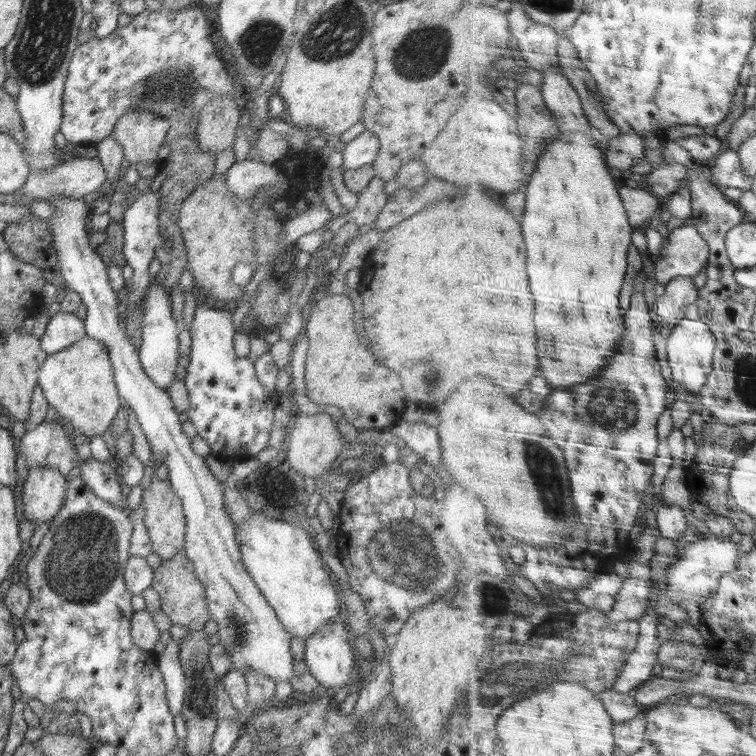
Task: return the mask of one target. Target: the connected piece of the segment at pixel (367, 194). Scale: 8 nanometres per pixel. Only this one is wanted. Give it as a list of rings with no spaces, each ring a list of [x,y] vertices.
[[[373,174],[365,189],[358,194],[357,205],[346,215],[348,221],[357,224],[359,232],[367,229],[378,218],[377,214],[387,203],[388,195],[384,191],[384,183],[378,175]]]

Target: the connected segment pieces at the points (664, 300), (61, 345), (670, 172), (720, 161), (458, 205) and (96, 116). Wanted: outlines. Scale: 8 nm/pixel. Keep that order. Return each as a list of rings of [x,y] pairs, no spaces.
[[[678,277],[666,286],[666,293],[656,300],[654,311],[658,314],[658,332],[670,338],[681,318],[686,318],[686,308],[700,298],[698,286],[692,277]]]
[[[61,310],[50,317],[39,343],[42,350],[54,354],[64,350],[84,335],[86,335],[84,321],[71,312]]]
[[[682,163],[673,165],[660,165],[645,177],[645,186],[657,196],[673,196],[676,194],[682,182],[687,181],[689,176],[689,168]]]
[[[724,148],[709,173],[714,183],[722,189],[740,188],[744,192],[754,192],[755,177],[746,176],[739,151]]]
[[[464,192],[464,194],[458,194],[454,198],[454,204],[450,204],[450,206],[438,202],[434,206],[428,206],[422,212],[406,218],[404,222],[395,224],[390,230],[384,232],[384,236],[374,250],[367,255],[362,266],[363,275],[362,282],[360,282],[364,286],[364,290],[360,290],[360,284],[358,285],[361,300],[364,300],[364,330],[372,342],[372,352],[378,358],[378,362],[388,366],[390,370],[397,372],[400,376],[407,400],[417,404],[428,402],[428,404],[438,405],[438,400],[446,398],[460,380],[472,378],[472,376],[478,376],[478,378],[488,376],[492,382],[498,382],[500,386],[504,386],[506,392],[512,396],[512,394],[528,388],[530,380],[540,372],[538,334],[536,334],[536,324],[534,324],[536,298],[530,288],[529,251],[522,226],[521,219],[518,222],[516,216],[510,214],[510,210],[506,210],[506,206],[502,206],[492,196],[482,194],[482,192]]]
[[[198,4],[180,11],[146,10],[132,17],[128,26],[117,28],[108,38],[92,37],[76,48],[68,65],[59,128],[68,144],[95,145],[113,134],[116,121],[128,110],[152,112],[166,120],[189,118],[196,125],[200,110],[210,104],[214,96],[230,96],[230,100],[234,101],[234,81],[224,68],[226,61],[220,58],[211,40],[215,26],[211,26],[204,15]]]

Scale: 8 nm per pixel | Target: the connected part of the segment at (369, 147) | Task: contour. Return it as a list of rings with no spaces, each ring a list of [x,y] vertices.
[[[365,128],[356,138],[346,143],[342,152],[343,165],[341,168],[361,170],[366,166],[371,167],[379,153],[378,137]]]

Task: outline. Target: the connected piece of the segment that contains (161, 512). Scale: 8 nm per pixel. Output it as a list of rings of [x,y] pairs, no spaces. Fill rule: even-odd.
[[[152,478],[150,486],[143,488],[142,505],[144,505],[144,525],[148,531],[152,550],[162,559],[171,559],[182,550],[185,541],[186,516],[180,497],[174,493],[168,480]]]

